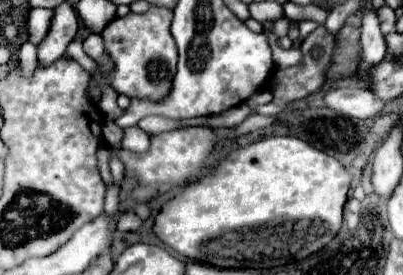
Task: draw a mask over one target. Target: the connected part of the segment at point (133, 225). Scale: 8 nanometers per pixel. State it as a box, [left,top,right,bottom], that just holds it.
[117,213,141,233]

